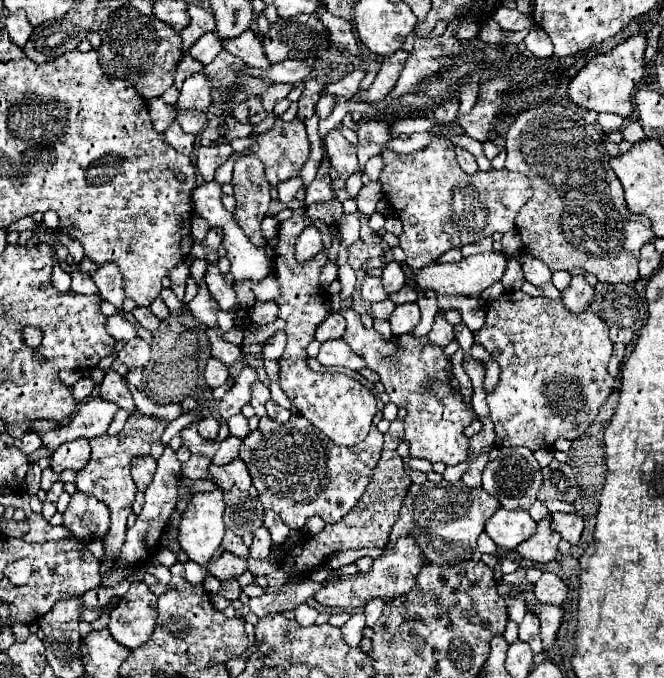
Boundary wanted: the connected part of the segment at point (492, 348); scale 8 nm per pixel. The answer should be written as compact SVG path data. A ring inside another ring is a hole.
M513 290L513 292L505 292L501 298L487 304L487 320L485 326L479 332L475 332L475 342L483 344L485 350L489 350L501 366L503 380L499 380L493 392L487 394L487 404L497 434L495 438L497 446L525 446L529 450L539 450L539 448L549 448L557 438L567 438L567 440L579 438L581 452L589 452L589 458L597 458L597 456L603 458L603 432L615 412L617 398L615 402L603 404L611 394L611 390L615 388L615 378L607 370L613 354L613 344L609 339L607 324L597 314L593 314L591 310L585 310L581 314L571 314L563 308L561 300L547 300L541 296L533 298L521 290ZM557 322L563 334L561 338L557 338ZM541 362L545 372L537 372Z

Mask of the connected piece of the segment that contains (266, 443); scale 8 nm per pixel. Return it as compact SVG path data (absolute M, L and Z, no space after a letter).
M377 402L369 436L351 448L329 444L329 440L299 414L293 414L285 424L269 416L261 418L259 428L243 438L239 456L247 464L265 510L277 512L289 528L303 528L311 516L321 516L327 524L341 520L365 492L381 456L383 434L377 430L377 422L383 418L384 403Z

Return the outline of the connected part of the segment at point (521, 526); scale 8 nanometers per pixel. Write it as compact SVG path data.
M499 508L485 524L487 536L503 548L515 550L523 540L535 534L535 520L529 516L527 510L505 510Z

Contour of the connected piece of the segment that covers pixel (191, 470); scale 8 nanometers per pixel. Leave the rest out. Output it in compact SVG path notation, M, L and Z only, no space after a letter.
M191 456L187 462L183 462L183 476L189 480L199 480L199 478L211 478L209 476L209 464L211 460L207 456Z

